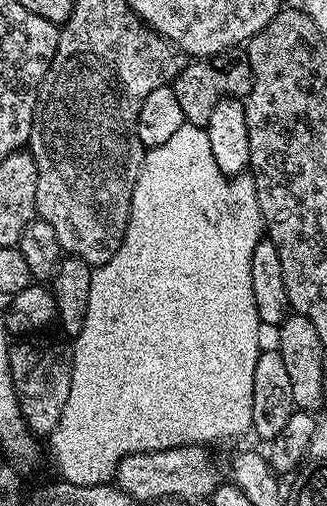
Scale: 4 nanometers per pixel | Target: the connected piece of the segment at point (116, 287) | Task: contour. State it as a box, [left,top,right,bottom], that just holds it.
[46,122,265,484]

